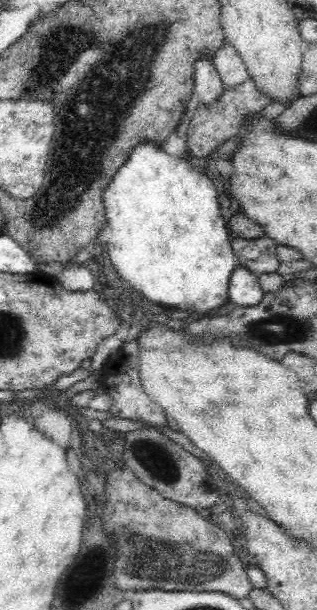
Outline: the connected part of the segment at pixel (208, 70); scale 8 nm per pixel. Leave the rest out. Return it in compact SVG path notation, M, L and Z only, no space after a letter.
M199 60L194 69L194 93L199 98L199 105L216 102L224 89L223 80L212 61Z

